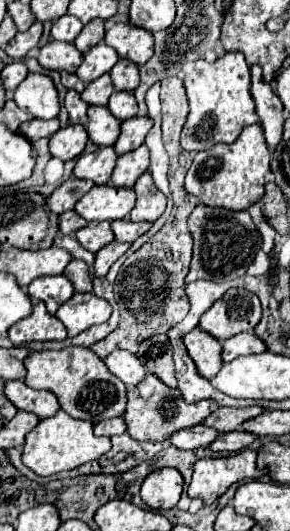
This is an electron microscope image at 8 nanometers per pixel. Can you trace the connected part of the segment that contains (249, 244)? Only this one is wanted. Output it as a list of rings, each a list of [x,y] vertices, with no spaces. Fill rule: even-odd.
[[[197,205],[189,217],[189,231],[193,235],[193,261],[185,283],[197,279],[213,279],[227,275],[239,267],[247,267],[261,249],[261,233],[257,231],[247,211],[219,211],[217,207]]]

